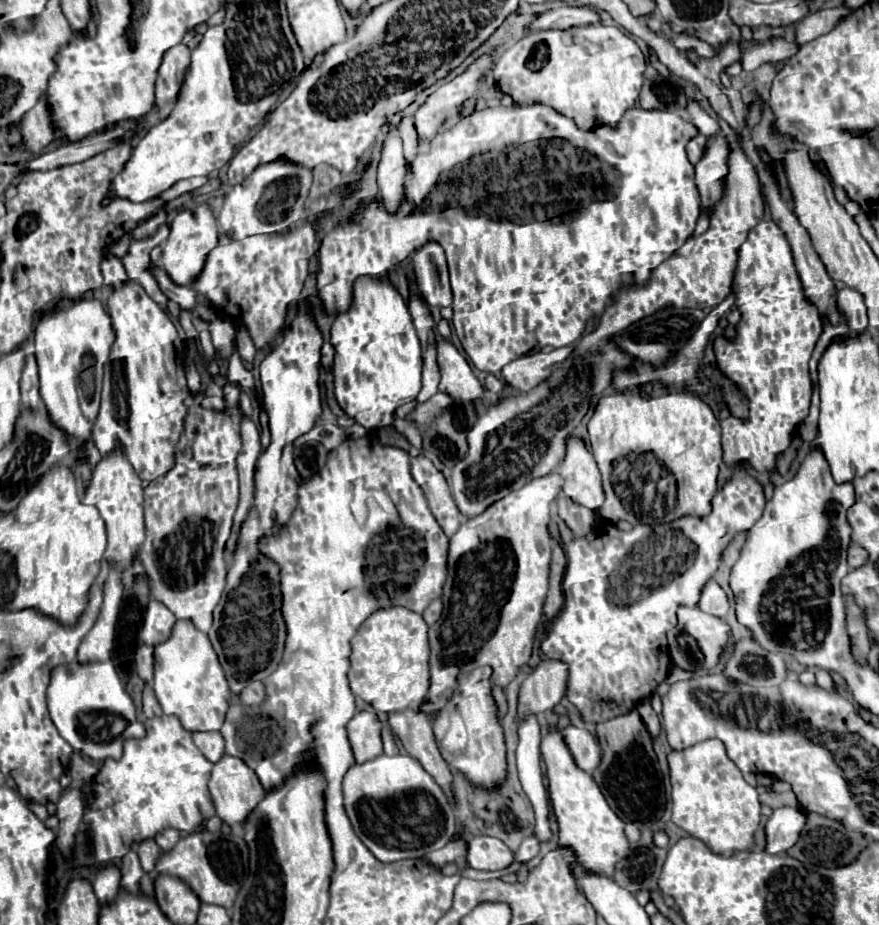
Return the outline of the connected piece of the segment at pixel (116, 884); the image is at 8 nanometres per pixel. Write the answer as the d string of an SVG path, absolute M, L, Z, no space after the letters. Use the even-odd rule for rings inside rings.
M116 866L102 868L92 880L92 886L94 886L94 894L98 898L100 908L112 904L120 892L120 870Z

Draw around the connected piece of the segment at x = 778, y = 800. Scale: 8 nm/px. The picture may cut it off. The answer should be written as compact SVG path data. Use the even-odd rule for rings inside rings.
M766 790L760 794L760 802L770 806L772 810L776 808L782 808L782 806L792 806L796 808L798 806L798 800L796 800L796 794L790 790L790 792L772 792L772 790Z

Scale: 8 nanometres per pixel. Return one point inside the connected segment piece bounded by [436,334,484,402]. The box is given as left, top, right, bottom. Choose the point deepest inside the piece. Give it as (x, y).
(458, 380)

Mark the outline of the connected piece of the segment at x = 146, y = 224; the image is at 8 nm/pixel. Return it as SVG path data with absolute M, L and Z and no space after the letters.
M158 210L158 212L152 214L148 220L140 222L140 224L132 230L132 236L134 236L134 238L148 238L148 236L152 236L152 234L156 232L156 228L158 228L160 224L164 224L164 222L166 222L166 210Z

